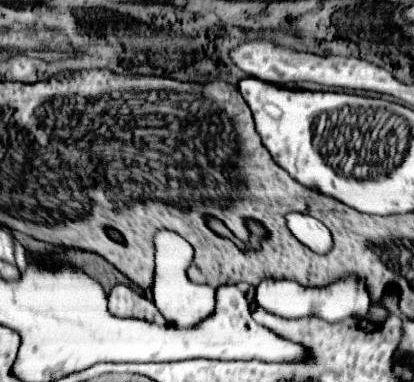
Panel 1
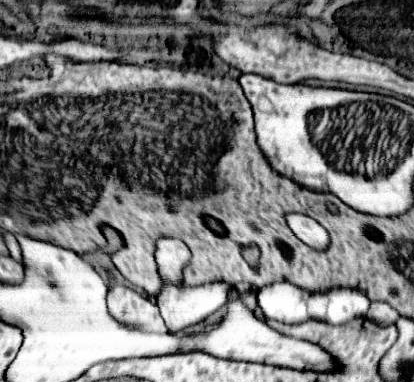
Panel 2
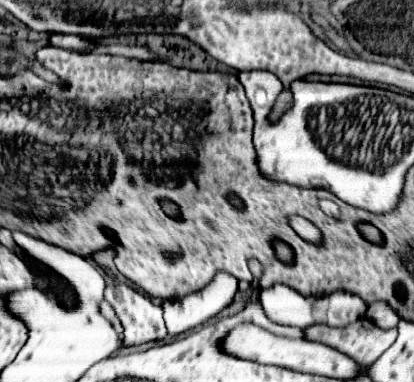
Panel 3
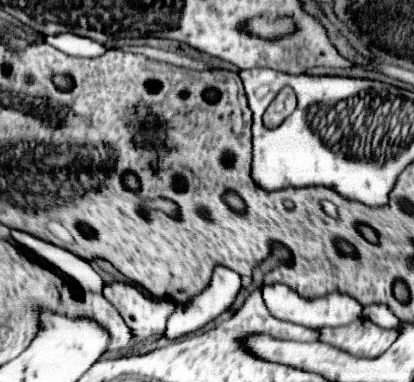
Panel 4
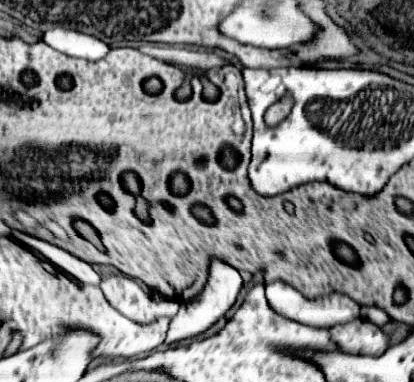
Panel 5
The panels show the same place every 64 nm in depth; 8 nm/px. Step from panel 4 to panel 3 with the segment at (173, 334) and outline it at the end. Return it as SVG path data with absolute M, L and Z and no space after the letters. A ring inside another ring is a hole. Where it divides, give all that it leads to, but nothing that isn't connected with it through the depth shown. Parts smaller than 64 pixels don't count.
M220 272L206 288L180 300L182 308L176 308L174 300L164 302L164 320L168 336L178 336L186 330L192 330L220 313L233 302L238 283L232 275Z

